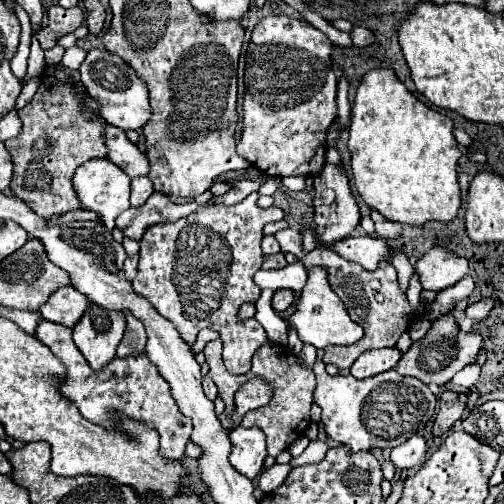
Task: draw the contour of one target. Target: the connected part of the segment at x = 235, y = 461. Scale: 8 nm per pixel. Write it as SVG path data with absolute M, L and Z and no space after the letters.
M235 428L231 434L231 454L229 462L237 472L255 480L263 472L265 454L265 434L259 428Z

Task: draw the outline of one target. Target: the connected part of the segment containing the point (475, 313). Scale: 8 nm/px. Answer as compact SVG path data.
M485 298L485 300L479 300L477 304L467 306L465 314L467 314L467 318L471 318L473 322L481 322L481 320L485 320L485 318L489 316L491 308L493 308L493 300L491 300L491 298Z

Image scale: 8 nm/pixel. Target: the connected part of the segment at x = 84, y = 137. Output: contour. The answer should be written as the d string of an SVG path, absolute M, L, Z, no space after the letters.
M43 76L33 100L19 110L23 128L19 136L5 142L13 156L11 190L17 198L25 200L39 216L65 214L81 208L73 190L73 172L93 158L107 158L105 146L105 122L99 118L87 118L81 112L81 104L89 110L99 110L93 98L83 100L73 92L71 84L57 80L55 76Z

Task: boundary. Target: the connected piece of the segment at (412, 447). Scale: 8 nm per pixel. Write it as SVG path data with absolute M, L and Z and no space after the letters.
M411 436L405 444L391 450L391 462L395 464L395 468L409 470L409 468L415 468L417 464L421 464L425 460L425 454L427 454L425 438Z

